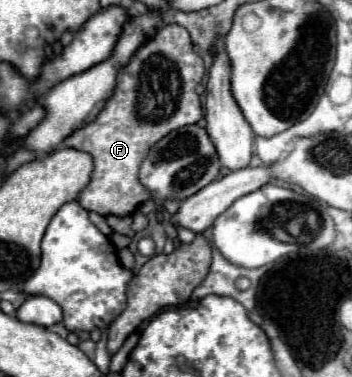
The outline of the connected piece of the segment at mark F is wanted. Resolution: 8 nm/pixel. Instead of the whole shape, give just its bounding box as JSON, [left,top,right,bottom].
[62,23,204,215]

